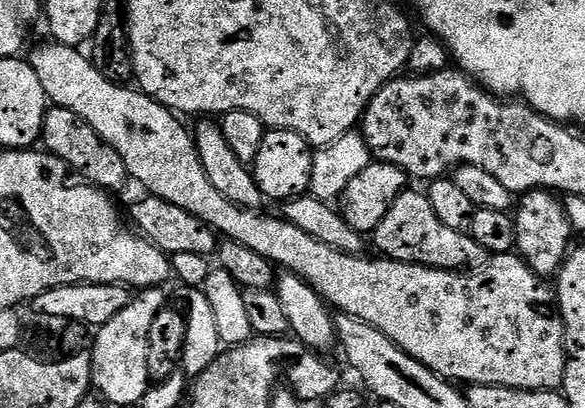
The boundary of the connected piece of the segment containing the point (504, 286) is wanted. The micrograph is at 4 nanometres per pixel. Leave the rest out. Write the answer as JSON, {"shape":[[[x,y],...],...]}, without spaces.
{"shape":[[[53,40],[47,42],[47,46],[38,46],[28,55],[30,67],[34,69],[36,76],[40,76],[40,84],[44,84],[44,92],[47,99],[54,106],[68,108],[68,112],[76,112],[76,116],[80,116],[80,120],[87,122],[104,141],[112,144],[112,148],[116,148],[116,152],[120,152],[120,160],[124,160],[127,175],[140,180],[153,197],[168,200],[168,204],[176,204],[176,208],[184,208],[184,212],[192,212],[200,220],[204,220],[204,224],[212,227],[215,234],[221,236],[223,239],[235,242],[236,244],[244,244],[244,248],[248,248],[252,252],[264,256],[269,262],[273,262],[275,267],[300,276],[322,297],[322,301],[326,303],[327,307],[333,308],[338,314],[347,314],[356,320],[364,320],[364,324],[372,324],[372,328],[384,332],[384,336],[388,336],[388,340],[392,340],[400,349],[408,352],[408,356],[420,360],[420,364],[424,364],[429,370],[436,372],[442,378],[455,384],[469,384],[472,386],[476,384],[488,384],[489,386],[503,386],[504,388],[516,388],[517,390],[558,390],[561,387],[564,380],[566,353],[564,352],[564,324],[562,323],[562,317],[558,315],[556,309],[556,294],[551,287],[549,290],[542,283],[545,282],[543,275],[534,273],[534,270],[523,258],[518,257],[517,253],[511,252],[509,254],[493,255],[487,261],[485,267],[477,272],[433,270],[430,266],[413,266],[407,262],[393,262],[392,259],[381,256],[366,258],[367,256],[345,254],[336,248],[328,248],[328,244],[320,244],[320,240],[316,240],[316,236],[308,236],[308,232],[300,232],[300,228],[296,228],[293,224],[287,222],[285,217],[269,218],[266,212],[259,213],[256,210],[243,210],[242,207],[229,202],[224,196],[220,196],[220,192],[216,192],[216,188],[212,188],[212,183],[208,181],[208,176],[204,176],[204,164],[200,164],[200,156],[196,152],[193,133],[188,129],[188,126],[186,130],[185,124],[182,123],[185,121],[181,117],[176,116],[175,111],[169,110],[168,107],[160,104],[154,98],[149,98],[148,95],[142,93],[141,89],[133,88],[134,90],[129,90],[131,88],[129,85],[111,82],[106,74],[96,72],[93,61],[87,55],[85,58],[81,54],[83,52],[81,49],[73,46],[62,46]]]}

